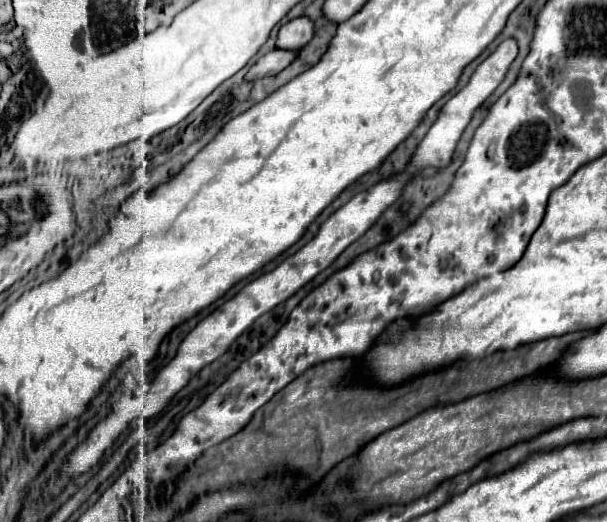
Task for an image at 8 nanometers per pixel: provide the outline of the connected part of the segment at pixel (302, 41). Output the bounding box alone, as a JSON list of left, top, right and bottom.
[277,16,315,50]

